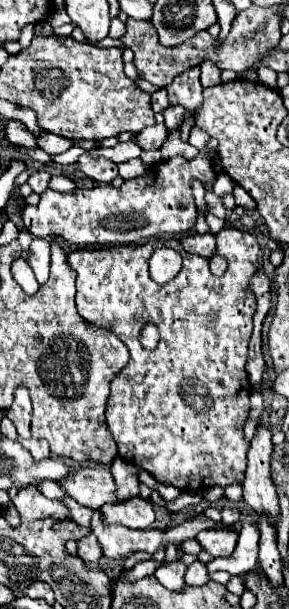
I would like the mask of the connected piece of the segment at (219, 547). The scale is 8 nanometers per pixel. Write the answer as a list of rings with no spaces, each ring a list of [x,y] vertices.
[[[205,529],[197,535],[199,545],[203,551],[211,553],[213,557],[229,557],[237,543],[237,531],[221,531],[221,529]]]

